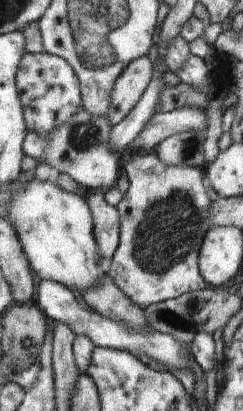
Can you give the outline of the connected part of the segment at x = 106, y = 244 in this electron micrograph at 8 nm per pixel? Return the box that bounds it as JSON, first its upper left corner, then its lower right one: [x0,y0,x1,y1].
[89,192,121,259]

